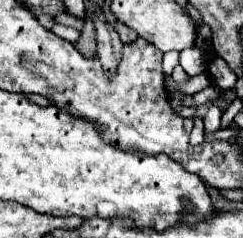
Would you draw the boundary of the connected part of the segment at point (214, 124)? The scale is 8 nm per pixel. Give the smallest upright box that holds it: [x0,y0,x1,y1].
[205,106,221,134]

